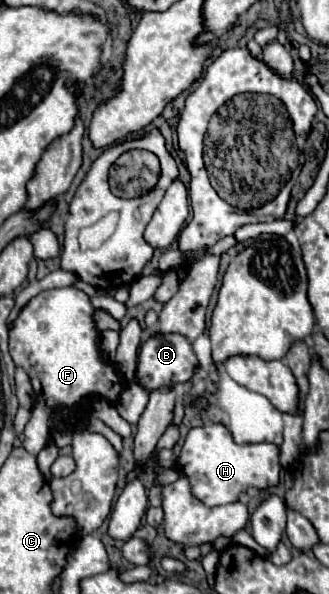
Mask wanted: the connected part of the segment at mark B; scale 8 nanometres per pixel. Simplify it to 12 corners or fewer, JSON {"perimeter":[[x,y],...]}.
{"perimeter":[[157,332],[141,344],[147,390],[191,380],[197,356],[185,336]]}

